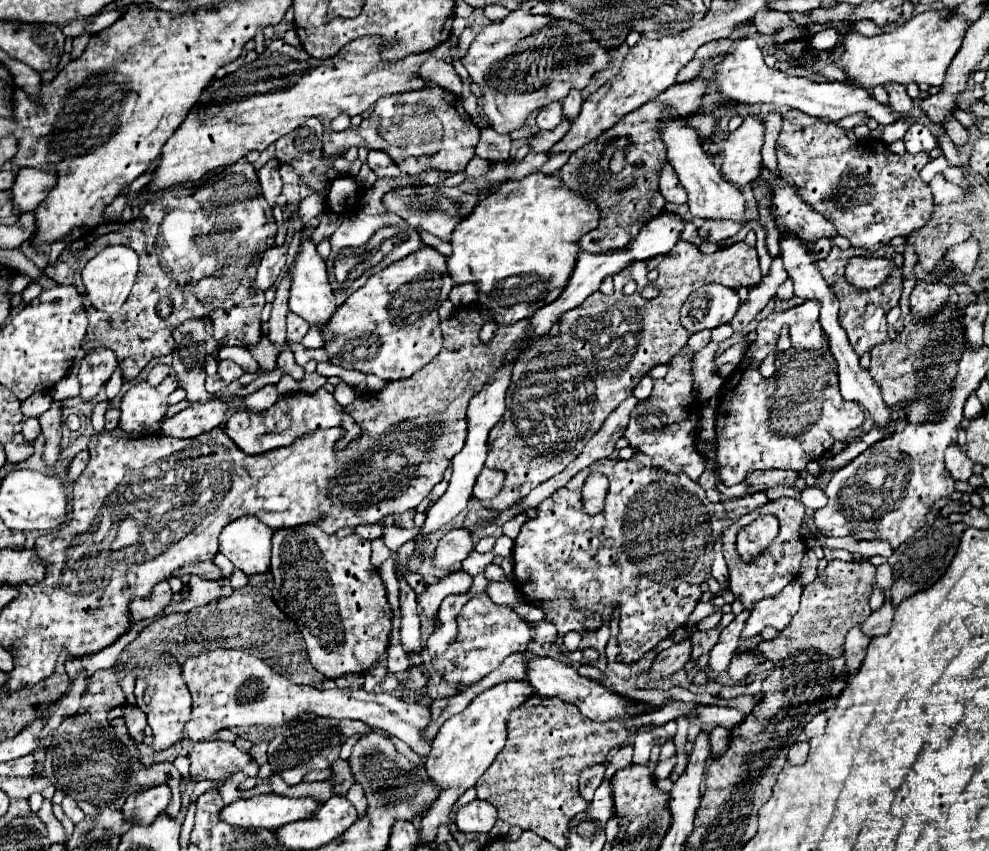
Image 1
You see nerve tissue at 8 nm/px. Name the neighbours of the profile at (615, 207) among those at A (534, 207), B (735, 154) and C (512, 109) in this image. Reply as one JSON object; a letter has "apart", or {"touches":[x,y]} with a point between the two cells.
{"A":{"touches":[591,200]},"B":"apart","C":"apart"}

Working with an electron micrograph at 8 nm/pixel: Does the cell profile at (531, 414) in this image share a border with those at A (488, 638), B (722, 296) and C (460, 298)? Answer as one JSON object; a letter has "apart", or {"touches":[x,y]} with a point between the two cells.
{"A":"apart","B":{"touches":[695,291]},"C":"apart"}

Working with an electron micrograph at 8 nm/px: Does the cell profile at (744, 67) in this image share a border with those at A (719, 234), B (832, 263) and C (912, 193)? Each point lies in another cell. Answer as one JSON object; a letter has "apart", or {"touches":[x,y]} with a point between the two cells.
{"A":"apart","B":"apart","C":{"touches":[814,117]}}

